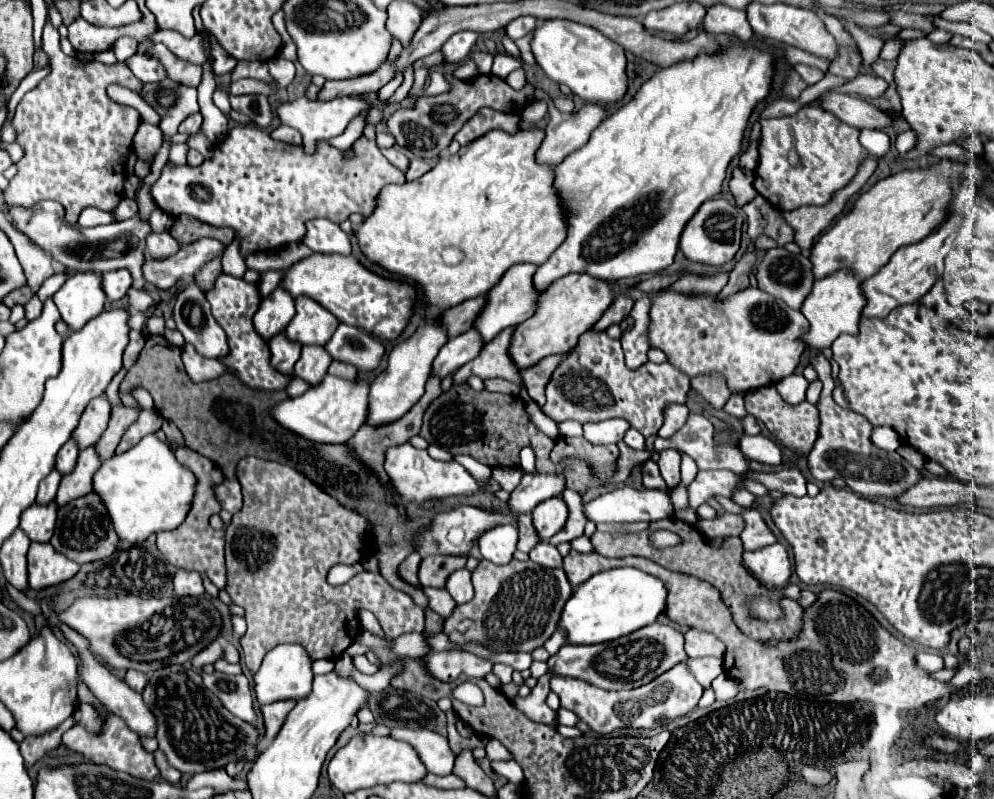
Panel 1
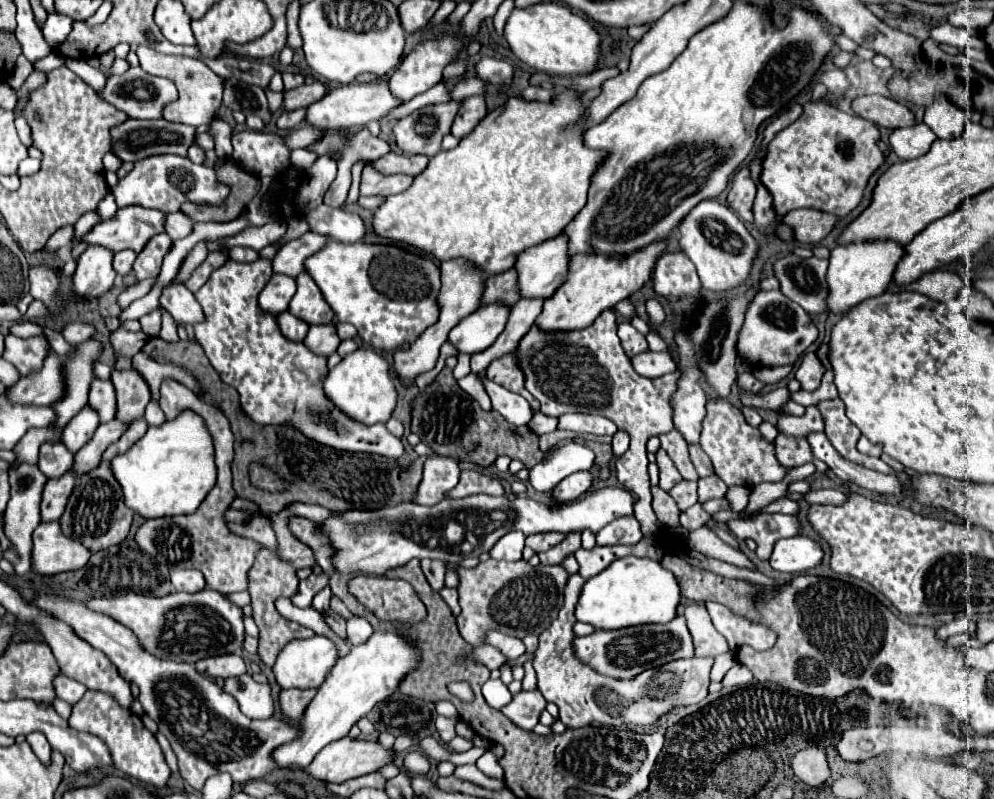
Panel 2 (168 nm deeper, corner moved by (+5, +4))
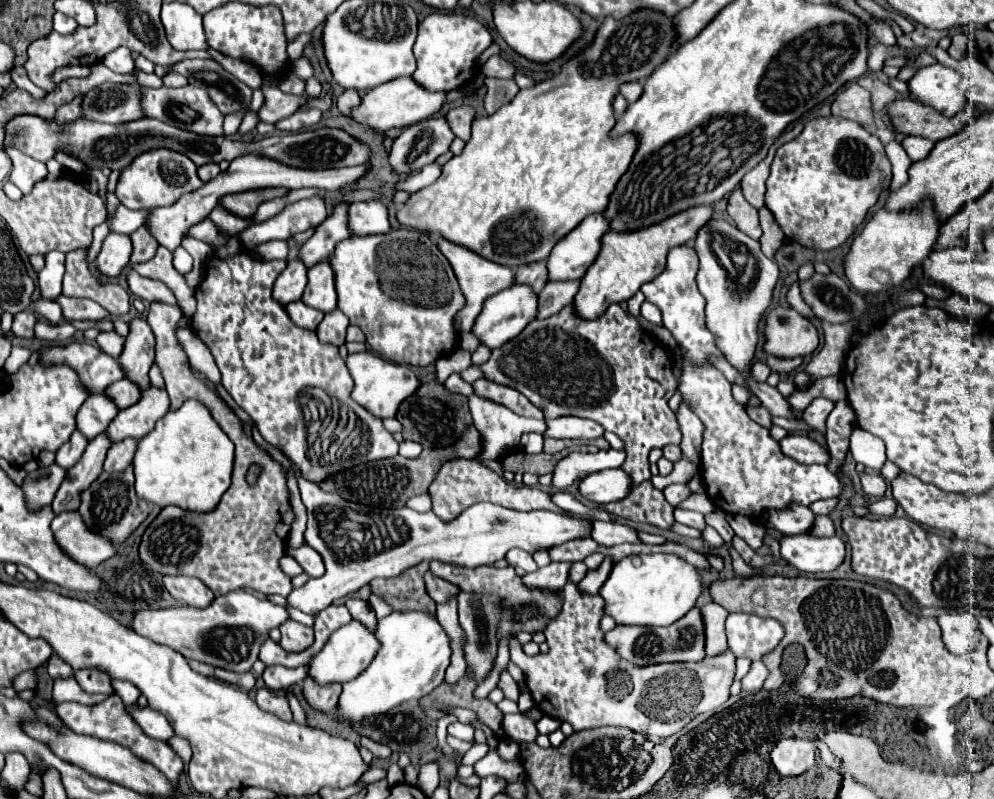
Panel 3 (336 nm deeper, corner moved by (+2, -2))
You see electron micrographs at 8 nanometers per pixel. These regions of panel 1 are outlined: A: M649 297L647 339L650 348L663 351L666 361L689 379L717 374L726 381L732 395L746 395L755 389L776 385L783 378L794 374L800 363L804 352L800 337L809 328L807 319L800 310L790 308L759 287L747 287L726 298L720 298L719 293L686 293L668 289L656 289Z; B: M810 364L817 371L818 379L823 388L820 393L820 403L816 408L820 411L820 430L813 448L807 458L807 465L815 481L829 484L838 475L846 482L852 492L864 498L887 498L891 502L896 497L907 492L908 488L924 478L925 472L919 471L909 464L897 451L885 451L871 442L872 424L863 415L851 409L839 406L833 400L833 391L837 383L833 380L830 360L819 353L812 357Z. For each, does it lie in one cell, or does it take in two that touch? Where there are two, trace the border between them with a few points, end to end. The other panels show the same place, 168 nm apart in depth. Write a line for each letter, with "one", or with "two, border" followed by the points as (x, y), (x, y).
A: one
B: one

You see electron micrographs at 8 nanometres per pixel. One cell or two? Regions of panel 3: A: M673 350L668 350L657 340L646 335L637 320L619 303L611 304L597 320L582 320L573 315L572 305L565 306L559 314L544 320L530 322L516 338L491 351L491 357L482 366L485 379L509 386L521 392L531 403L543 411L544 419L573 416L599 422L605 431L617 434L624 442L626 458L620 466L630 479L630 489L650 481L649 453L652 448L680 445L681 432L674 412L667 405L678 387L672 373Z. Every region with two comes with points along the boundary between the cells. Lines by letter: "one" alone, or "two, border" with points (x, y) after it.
A: one

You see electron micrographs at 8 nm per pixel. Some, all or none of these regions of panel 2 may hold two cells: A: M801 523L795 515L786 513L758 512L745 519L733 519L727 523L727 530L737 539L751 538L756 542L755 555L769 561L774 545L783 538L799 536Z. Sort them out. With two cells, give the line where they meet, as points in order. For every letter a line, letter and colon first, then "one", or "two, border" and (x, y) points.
A: one

